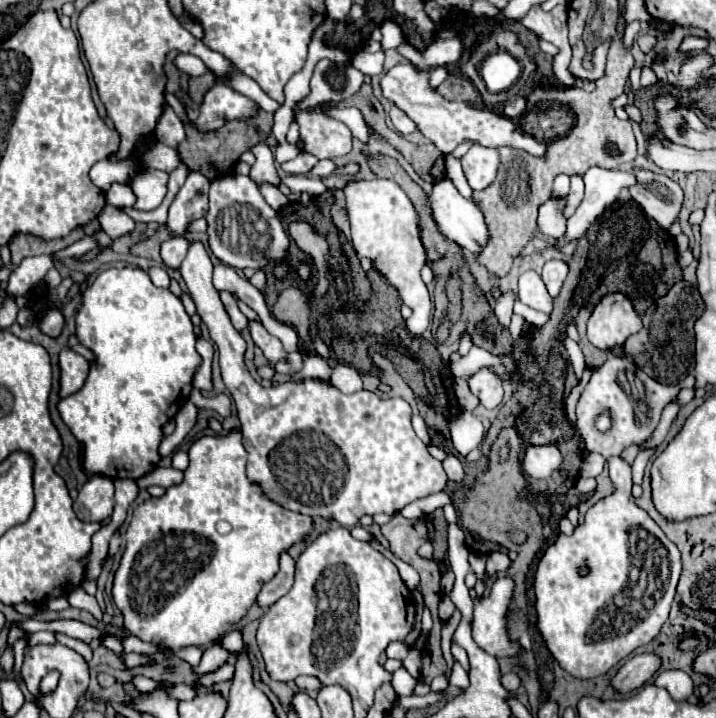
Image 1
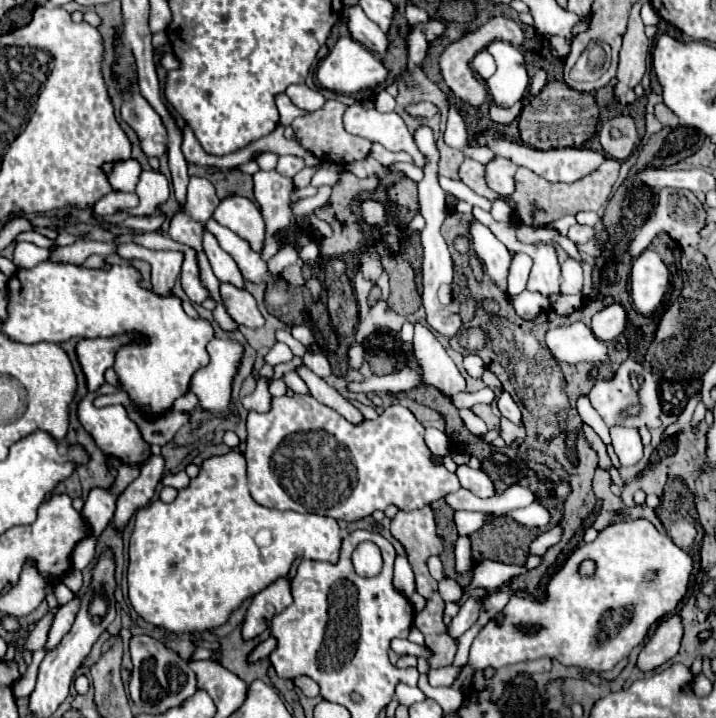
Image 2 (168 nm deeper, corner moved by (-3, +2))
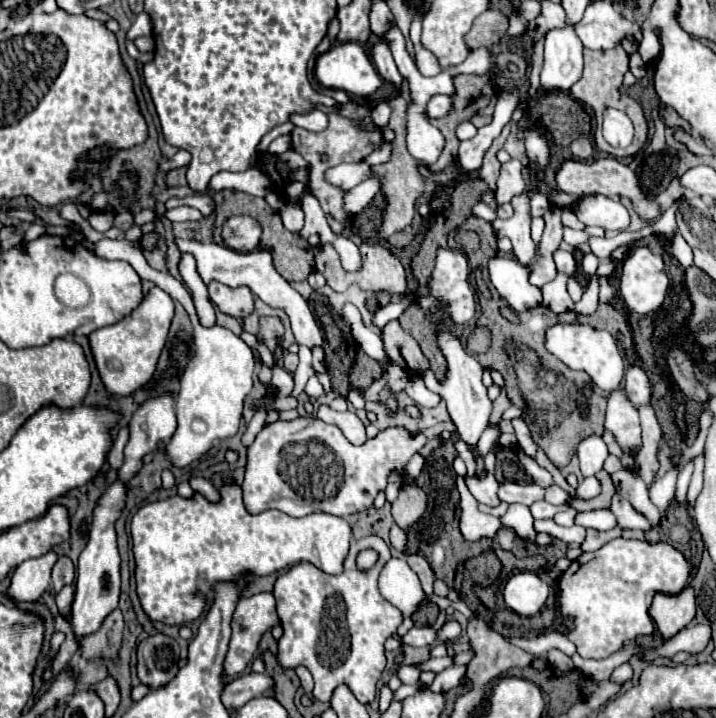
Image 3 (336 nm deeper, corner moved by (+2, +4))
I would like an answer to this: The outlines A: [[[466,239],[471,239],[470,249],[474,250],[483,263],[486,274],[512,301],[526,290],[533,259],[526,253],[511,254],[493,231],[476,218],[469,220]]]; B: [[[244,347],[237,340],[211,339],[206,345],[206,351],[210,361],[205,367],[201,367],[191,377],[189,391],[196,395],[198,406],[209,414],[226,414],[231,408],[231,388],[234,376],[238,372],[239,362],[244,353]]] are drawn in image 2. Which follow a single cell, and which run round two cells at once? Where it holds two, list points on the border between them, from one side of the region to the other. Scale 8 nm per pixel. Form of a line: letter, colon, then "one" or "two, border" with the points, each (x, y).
A: two, border (512, 254), (506, 276), (506, 291)
B: one

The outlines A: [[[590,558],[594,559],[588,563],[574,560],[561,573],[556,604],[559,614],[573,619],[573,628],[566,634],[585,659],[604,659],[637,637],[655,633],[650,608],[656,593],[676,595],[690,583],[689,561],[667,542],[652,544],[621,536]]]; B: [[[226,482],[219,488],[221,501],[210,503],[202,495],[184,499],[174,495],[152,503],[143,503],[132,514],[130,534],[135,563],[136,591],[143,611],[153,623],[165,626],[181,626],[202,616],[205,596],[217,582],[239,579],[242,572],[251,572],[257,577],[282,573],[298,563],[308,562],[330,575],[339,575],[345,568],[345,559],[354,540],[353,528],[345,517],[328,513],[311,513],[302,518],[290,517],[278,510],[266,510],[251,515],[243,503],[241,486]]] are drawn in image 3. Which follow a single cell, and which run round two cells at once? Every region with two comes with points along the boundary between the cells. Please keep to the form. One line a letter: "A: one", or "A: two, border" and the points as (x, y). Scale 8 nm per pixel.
A: one
B: one

